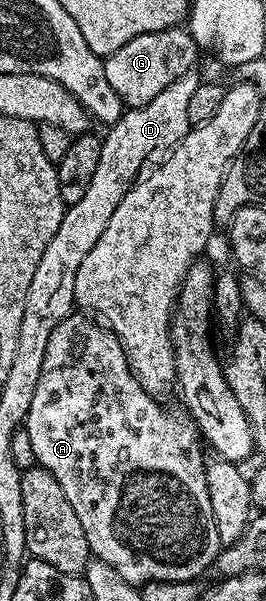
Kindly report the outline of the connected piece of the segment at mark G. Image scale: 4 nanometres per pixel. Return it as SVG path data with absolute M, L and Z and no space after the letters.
M174 28L147 32L143 36L135 36L135 40L127 40L123 48L104 59L107 84L115 88L119 100L126 107L151 104L163 88L175 84L183 75L190 73L197 62L199 47L189 34L188 29Z

